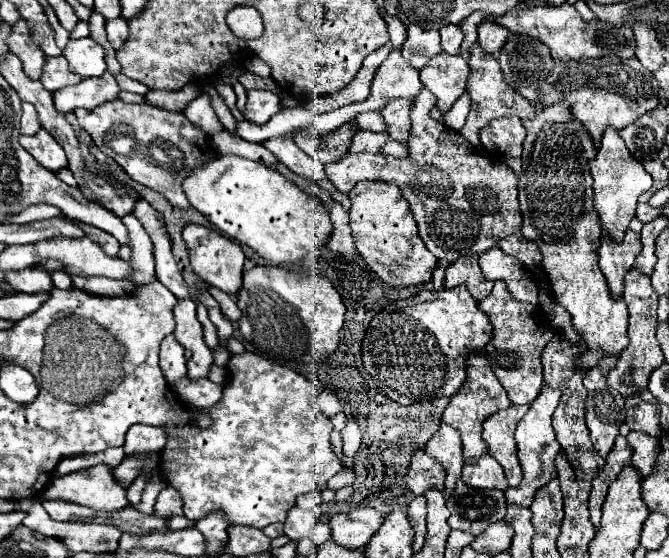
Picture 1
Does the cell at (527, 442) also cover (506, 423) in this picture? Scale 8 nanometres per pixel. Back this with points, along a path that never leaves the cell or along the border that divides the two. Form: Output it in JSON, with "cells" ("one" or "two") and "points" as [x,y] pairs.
{"cells":"two","points":[[509,487],[518,487],[523,478],[522,467],[517,455],[515,431],[518,422],[528,412],[529,405]]}

